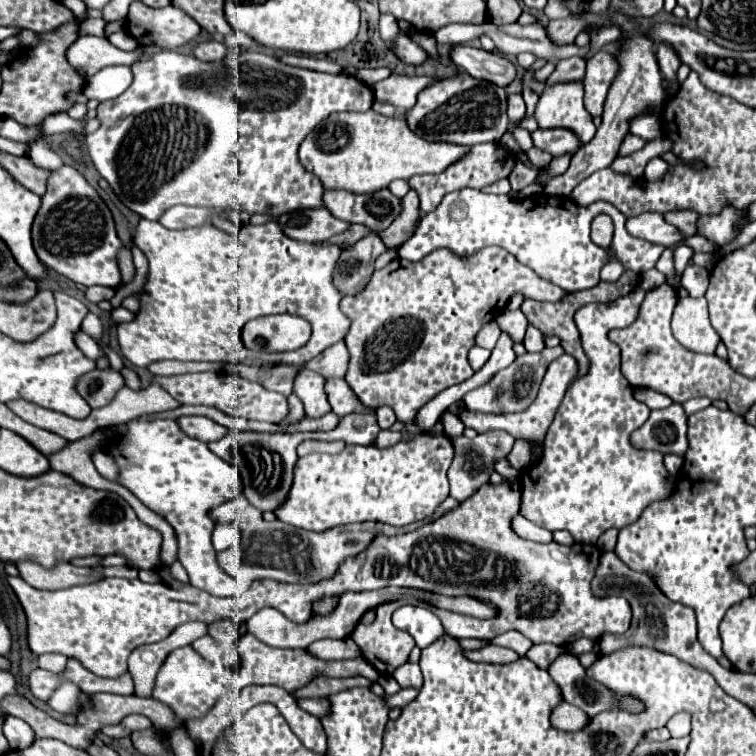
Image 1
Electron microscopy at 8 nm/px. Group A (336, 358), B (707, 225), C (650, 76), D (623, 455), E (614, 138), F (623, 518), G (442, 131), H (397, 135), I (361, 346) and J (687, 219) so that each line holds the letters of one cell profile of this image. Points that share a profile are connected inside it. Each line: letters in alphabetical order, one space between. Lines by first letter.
A
B
C E
D F
G
H
I
J

